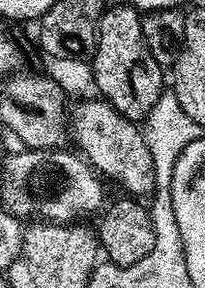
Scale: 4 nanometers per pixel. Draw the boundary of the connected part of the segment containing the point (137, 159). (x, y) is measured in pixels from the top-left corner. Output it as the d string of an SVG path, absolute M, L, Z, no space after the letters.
M93 99L72 108L72 140L78 143L77 151L95 173L101 174L107 181L115 180L126 191L123 193L134 198L153 197L156 170L152 170L152 154L148 154L148 142L144 142L141 127L135 121L124 118L124 114L117 112L107 100Z

